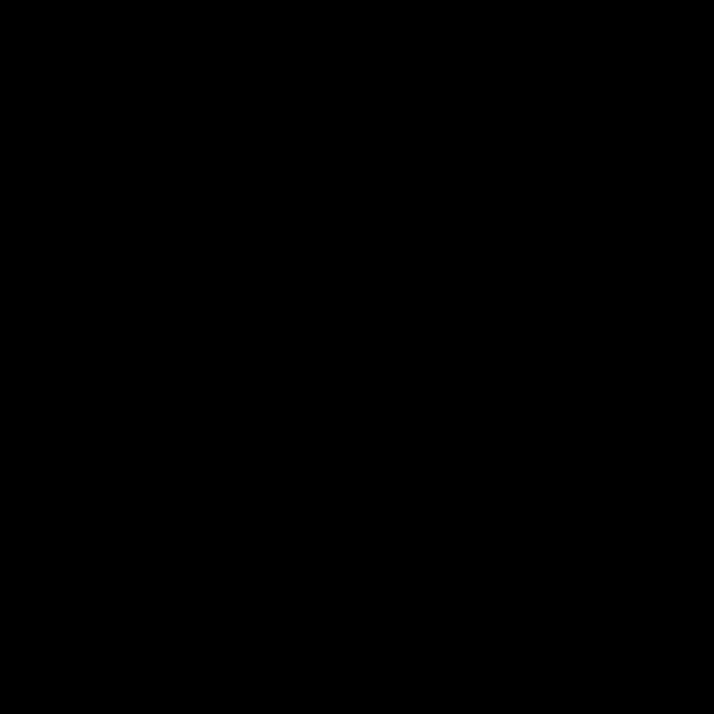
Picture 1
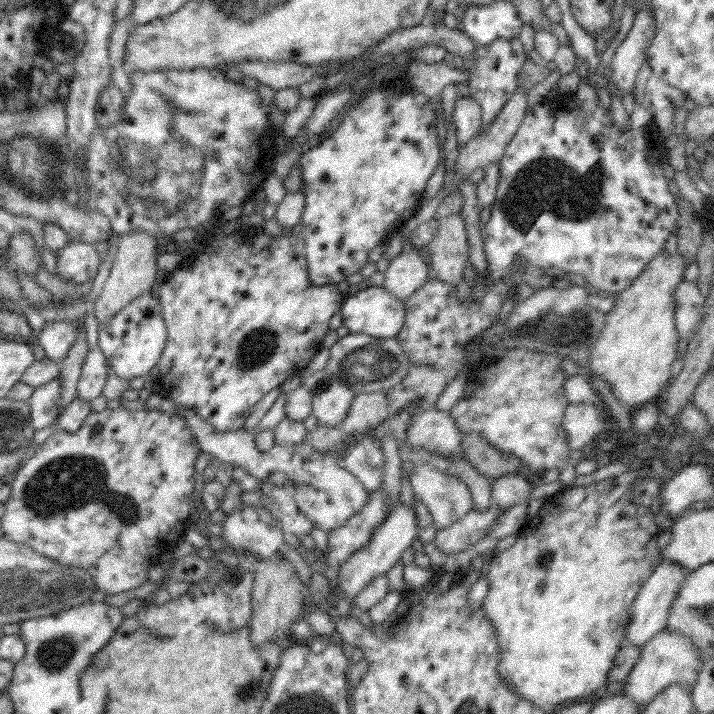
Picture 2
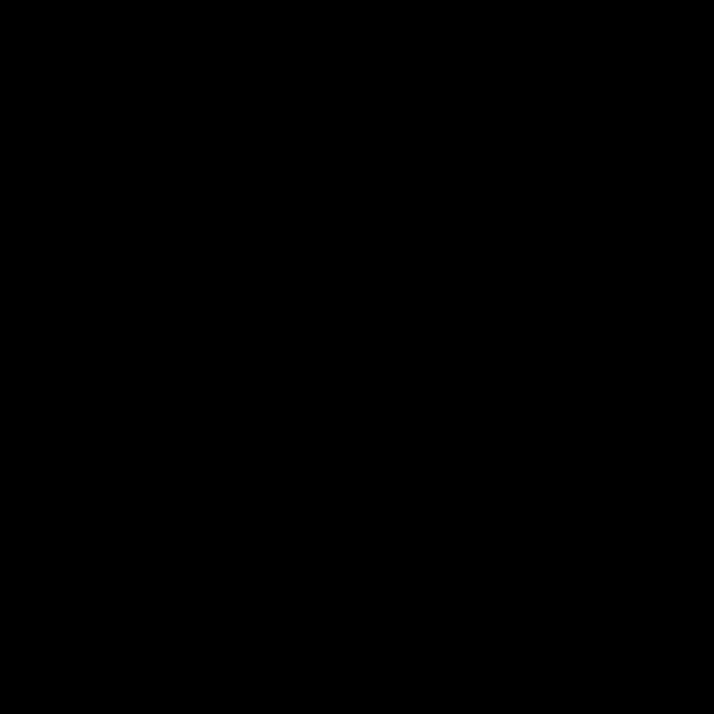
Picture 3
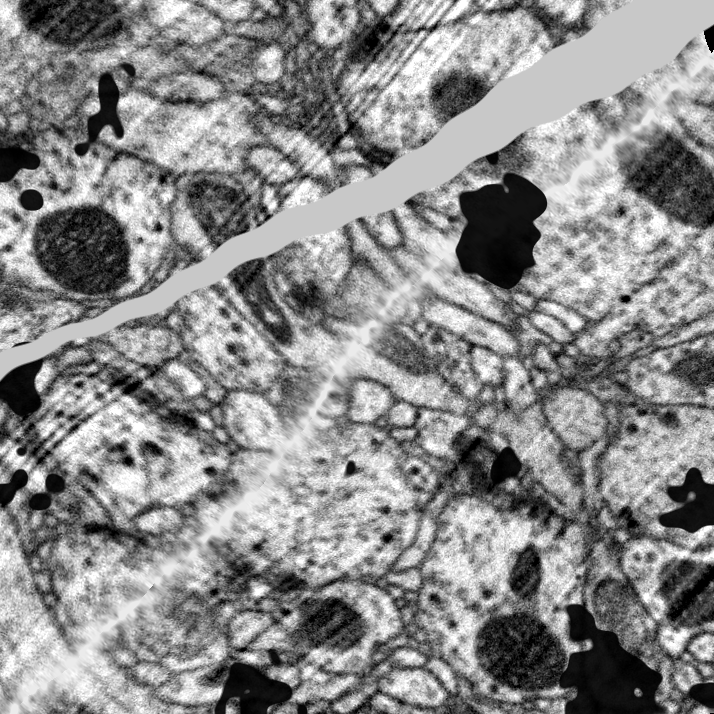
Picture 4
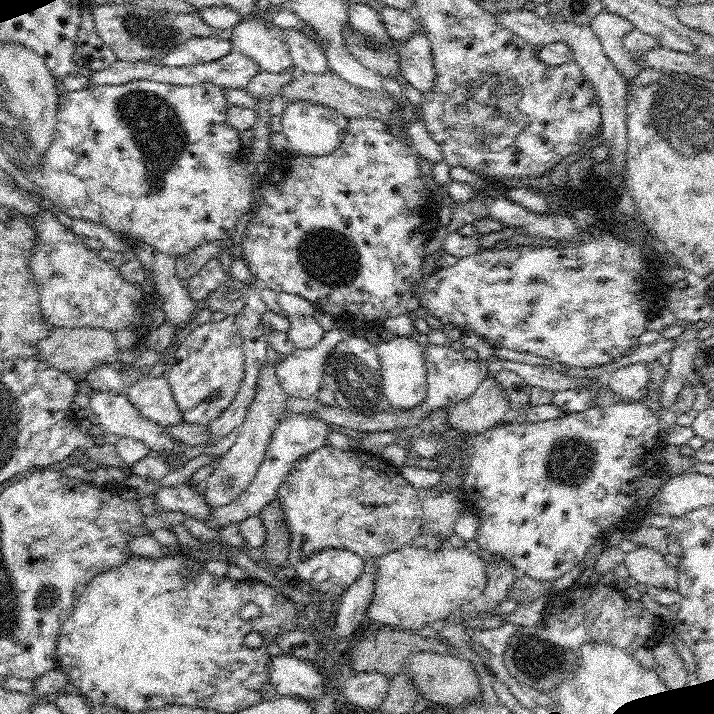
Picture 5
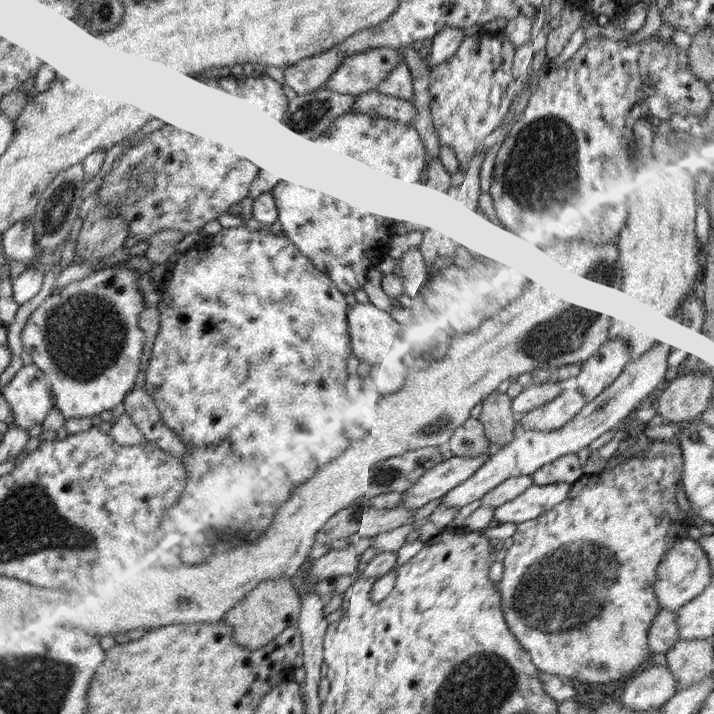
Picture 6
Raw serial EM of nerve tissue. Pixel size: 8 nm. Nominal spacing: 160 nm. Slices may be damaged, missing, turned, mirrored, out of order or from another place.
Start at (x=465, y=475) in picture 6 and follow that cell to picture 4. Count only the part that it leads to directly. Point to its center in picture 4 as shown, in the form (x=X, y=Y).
(x=497, y=338)

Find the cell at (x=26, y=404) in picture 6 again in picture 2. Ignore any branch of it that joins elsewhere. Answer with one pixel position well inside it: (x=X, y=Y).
(x=44, y=404)

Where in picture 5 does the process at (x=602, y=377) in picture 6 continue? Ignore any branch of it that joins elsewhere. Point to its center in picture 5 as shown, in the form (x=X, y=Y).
(x=332, y=573)

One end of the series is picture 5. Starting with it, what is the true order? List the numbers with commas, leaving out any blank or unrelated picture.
5, 2, 4, 6

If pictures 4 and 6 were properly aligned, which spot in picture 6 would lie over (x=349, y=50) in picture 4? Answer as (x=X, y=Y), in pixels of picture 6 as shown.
(x=666, y=491)

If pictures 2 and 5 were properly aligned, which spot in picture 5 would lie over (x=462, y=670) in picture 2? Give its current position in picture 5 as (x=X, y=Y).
(x=87, y=571)

